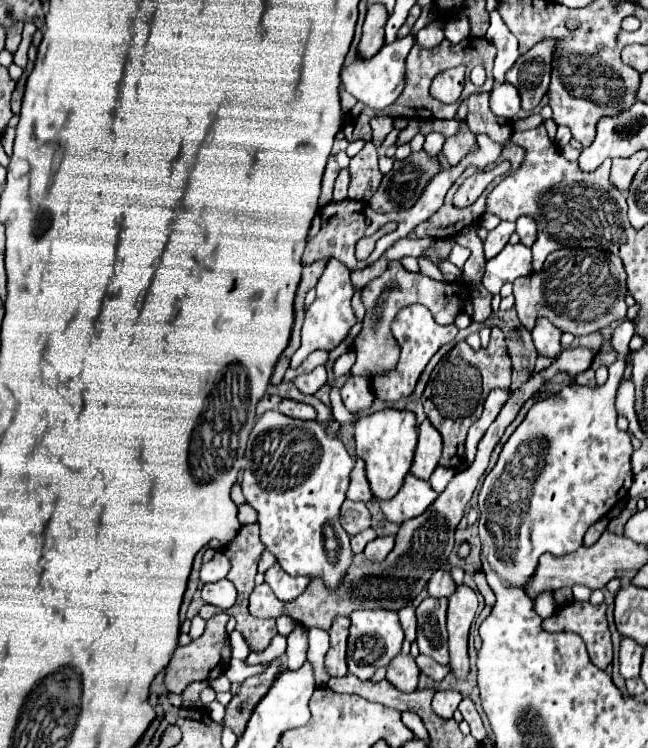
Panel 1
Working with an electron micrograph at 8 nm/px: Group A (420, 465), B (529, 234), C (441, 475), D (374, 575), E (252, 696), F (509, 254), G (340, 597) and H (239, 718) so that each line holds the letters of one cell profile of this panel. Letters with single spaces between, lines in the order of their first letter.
A
B
C
D G
E H
F

